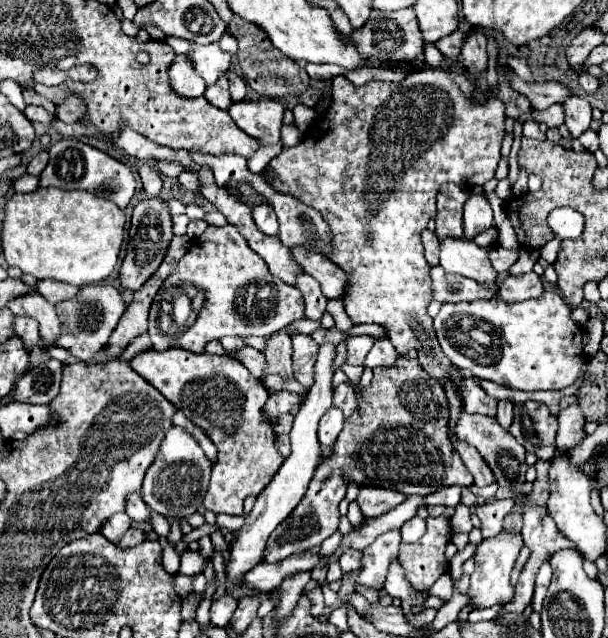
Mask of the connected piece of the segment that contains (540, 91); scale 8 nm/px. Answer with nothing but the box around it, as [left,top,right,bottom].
[509,73,571,109]

